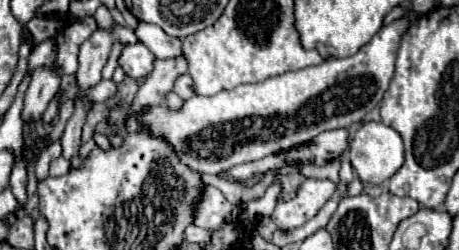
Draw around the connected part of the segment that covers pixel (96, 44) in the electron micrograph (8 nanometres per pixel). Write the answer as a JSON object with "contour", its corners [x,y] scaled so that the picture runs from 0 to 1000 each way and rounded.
{"contour":[[[246,92],[242,116],[207,116],[198,132],[198,148],[176,180],[168,332],[181,364],[198,356],[203,340],[211,340],[220,324],[220,276],[233,252],[251,164],[294,172],[298,148],[294,148],[290,116]]]}

